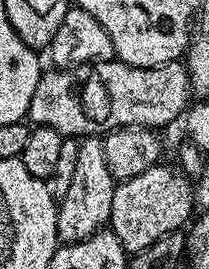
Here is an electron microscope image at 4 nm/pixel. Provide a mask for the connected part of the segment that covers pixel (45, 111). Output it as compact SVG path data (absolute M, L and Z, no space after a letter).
M114 59L95 61L87 65L74 65L72 69L53 67L50 70L50 73L49 70L42 72L39 87L35 87L28 120L34 126L51 127L66 139L101 137L113 129L122 129L128 125L150 127L169 125L177 116L180 118L191 105L189 71L180 60L159 67L131 67L127 63Z

